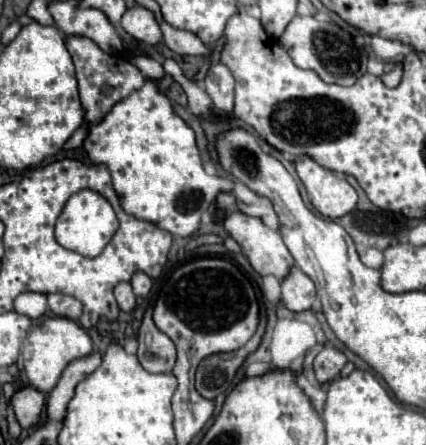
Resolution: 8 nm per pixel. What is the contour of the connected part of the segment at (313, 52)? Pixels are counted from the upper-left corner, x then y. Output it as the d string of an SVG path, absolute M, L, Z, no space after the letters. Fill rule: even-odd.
M294 16L282 32L280 44L298 68L314 70L328 84L352 86L362 74L366 74L366 52L354 44L348 32L332 22L320 22L312 16Z

